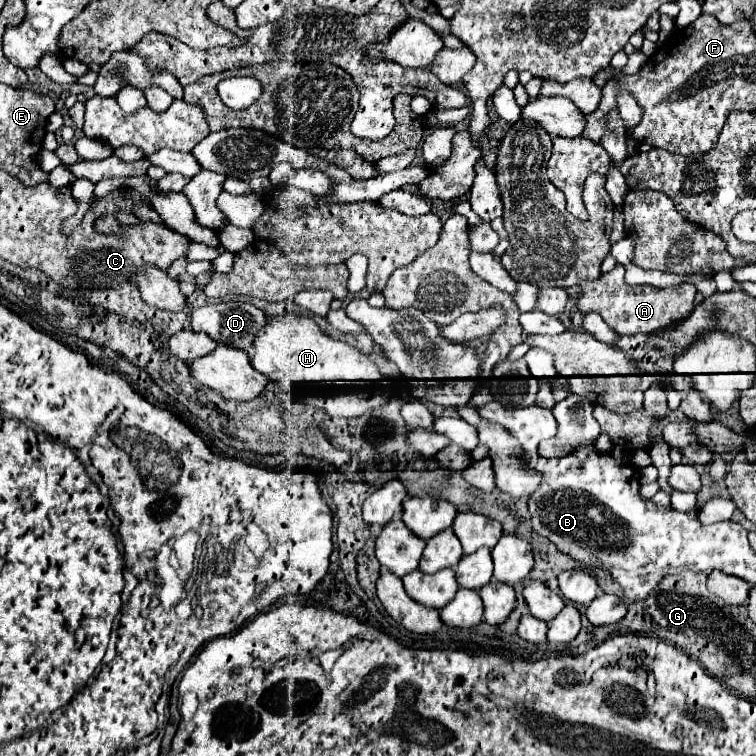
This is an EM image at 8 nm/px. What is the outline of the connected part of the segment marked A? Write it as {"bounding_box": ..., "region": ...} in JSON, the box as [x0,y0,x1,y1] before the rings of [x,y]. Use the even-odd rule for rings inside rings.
{"bounding_box":[578,264,696,334],"region":[[[616,264],[616,268],[604,276],[600,276],[594,282],[582,282],[580,284],[580,300],[578,308],[580,314],[586,312],[598,312],[602,320],[612,326],[618,334],[650,334],[664,326],[670,326],[672,322],[678,322],[680,318],[686,318],[692,312],[694,306],[694,294],[696,288],[692,284],[680,284],[674,288],[654,288],[654,286],[630,286],[624,282],[624,266]]]}

